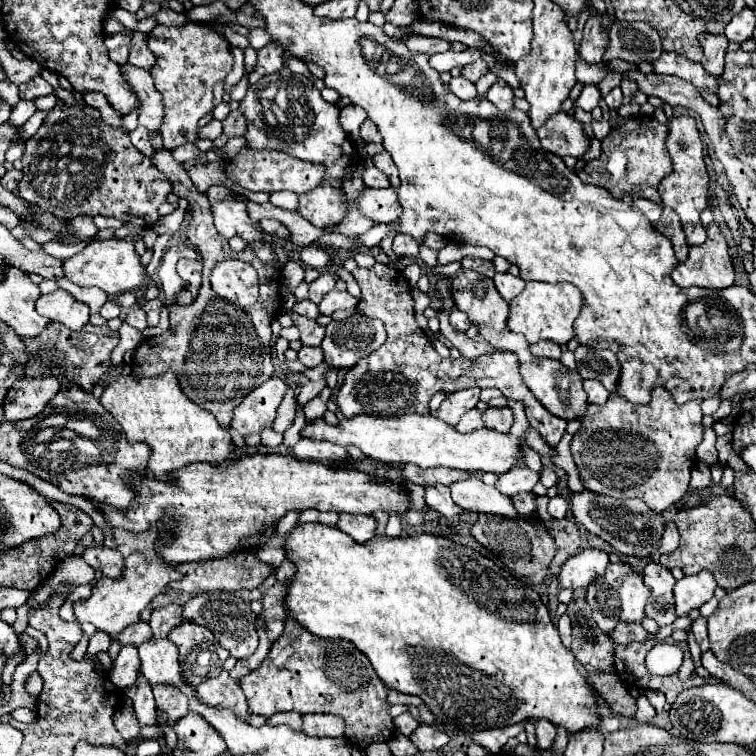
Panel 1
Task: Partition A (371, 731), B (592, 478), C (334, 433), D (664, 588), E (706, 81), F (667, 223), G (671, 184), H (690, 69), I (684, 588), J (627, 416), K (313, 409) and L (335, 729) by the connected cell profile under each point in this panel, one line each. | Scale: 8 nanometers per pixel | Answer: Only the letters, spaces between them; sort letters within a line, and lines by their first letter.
A
B J
C
D
E H
F
G
I
K
L

